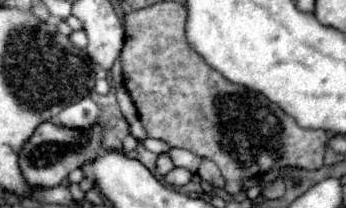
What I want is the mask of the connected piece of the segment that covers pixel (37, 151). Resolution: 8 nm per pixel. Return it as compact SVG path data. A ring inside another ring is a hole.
M45 123L39 125L33 137L23 145L19 153L19 165L25 173L27 181L45 181L47 187L57 187L61 181L77 167L83 167L99 155L103 145L105 129L101 123L95 123L89 129L77 129L77 127L63 127L57 123Z

